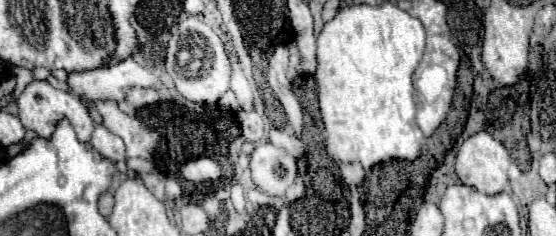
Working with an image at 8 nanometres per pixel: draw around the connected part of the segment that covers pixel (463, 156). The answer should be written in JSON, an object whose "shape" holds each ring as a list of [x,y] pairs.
{"shape":[[[478,132],[464,140],[456,156],[456,176],[462,184],[480,190],[486,196],[496,196],[508,188],[508,168],[512,164],[510,152],[502,146],[502,142],[494,140],[488,132]]]}

